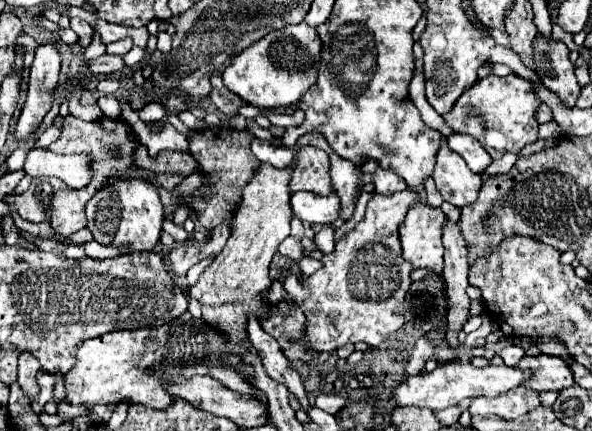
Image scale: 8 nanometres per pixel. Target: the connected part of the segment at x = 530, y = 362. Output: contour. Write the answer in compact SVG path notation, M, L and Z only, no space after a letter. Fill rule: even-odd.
M543 353L537 357L525 355L515 367L531 369L531 377L523 381L523 385L535 391L563 391L565 387L573 385L573 375L569 371L569 365L561 357L551 357Z

